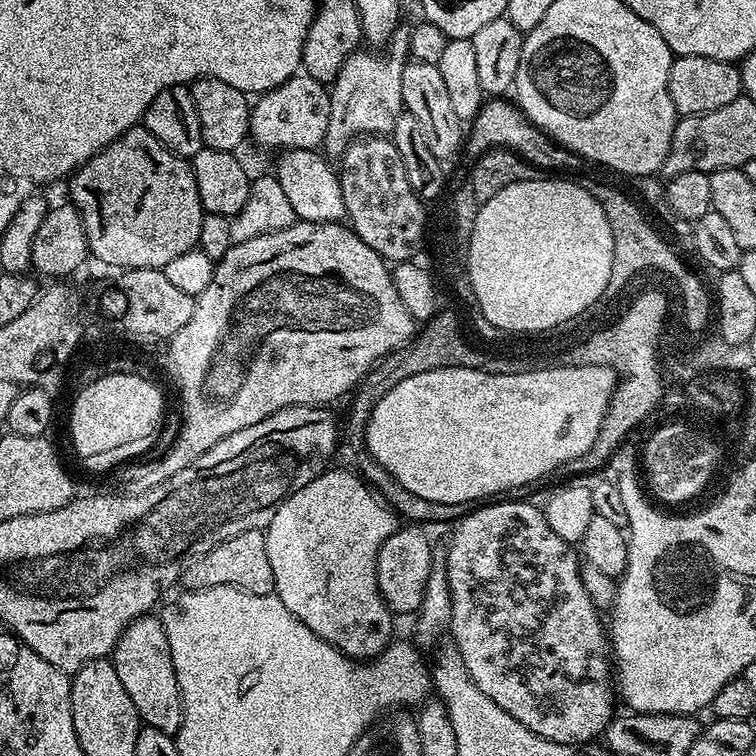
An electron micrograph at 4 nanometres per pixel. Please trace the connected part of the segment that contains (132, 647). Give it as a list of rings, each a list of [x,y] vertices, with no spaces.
[[[155,615],[140,616],[125,628],[118,638],[116,647],[110,653],[110,659],[114,670],[118,670],[118,679],[122,681],[122,687],[126,694],[130,694],[130,702],[134,702],[136,713],[147,727],[154,730],[162,730],[162,734],[170,734],[175,737],[176,731],[182,726],[182,698],[180,697],[180,683],[176,677],[174,658],[170,654],[170,642],[166,638],[166,630]]]

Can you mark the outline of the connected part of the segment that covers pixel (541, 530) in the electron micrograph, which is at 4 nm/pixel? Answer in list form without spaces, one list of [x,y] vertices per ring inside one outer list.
[[[512,500],[509,504],[492,503],[496,502],[488,502],[483,506],[473,507],[471,511],[461,516],[459,520],[455,521],[453,528],[456,529],[452,532],[452,541],[449,542],[448,548],[446,547],[446,555],[448,557],[448,561],[446,562],[446,574],[448,575],[450,602],[452,603],[450,606],[450,618],[452,619],[452,623],[450,625],[450,640],[453,644],[455,644],[458,652],[461,654],[462,660],[465,662],[470,678],[473,679],[475,686],[478,686],[478,689],[482,690],[482,693],[486,694],[487,697],[492,698],[498,706],[502,706],[502,710],[506,710],[506,714],[510,714],[511,717],[516,719],[518,722],[522,722],[522,726],[526,726],[526,730],[534,730],[534,734],[538,734],[542,738],[550,738],[550,742],[562,742],[563,744],[571,744],[573,746],[583,746],[589,742],[595,741],[614,718],[614,711],[612,712],[612,696],[614,700],[614,672],[610,667],[610,636],[606,631],[605,621],[604,624],[600,621],[602,612],[599,608],[597,608],[595,602],[591,600],[590,594],[586,592],[586,586],[583,585],[583,578],[580,577],[582,564],[578,559],[577,549],[573,547],[573,545],[567,544],[567,542],[565,542],[562,538],[558,538],[558,534],[554,534],[554,530],[550,530],[550,526],[546,522],[543,511],[541,511],[537,505],[535,508],[534,505],[523,504],[520,500]]]

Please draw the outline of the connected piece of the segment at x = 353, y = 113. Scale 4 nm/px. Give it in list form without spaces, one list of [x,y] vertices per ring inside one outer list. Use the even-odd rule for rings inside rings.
[[[401,26],[383,50],[357,50],[346,58],[328,93],[330,122],[322,145],[325,157],[339,158],[356,140],[391,133],[400,115],[406,111],[402,98],[402,72],[408,56],[408,34],[409,29]]]

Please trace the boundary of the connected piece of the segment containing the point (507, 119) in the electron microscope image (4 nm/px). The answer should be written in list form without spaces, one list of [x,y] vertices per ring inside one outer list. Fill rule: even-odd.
[[[488,98],[478,110],[478,114],[467,125],[463,139],[462,156],[468,162],[477,160],[492,148],[505,148],[516,152],[523,160],[530,161],[537,170],[544,174],[576,174],[582,165],[582,158],[576,152],[571,152],[566,146],[557,144],[551,136],[538,127],[521,108],[508,98]]]

